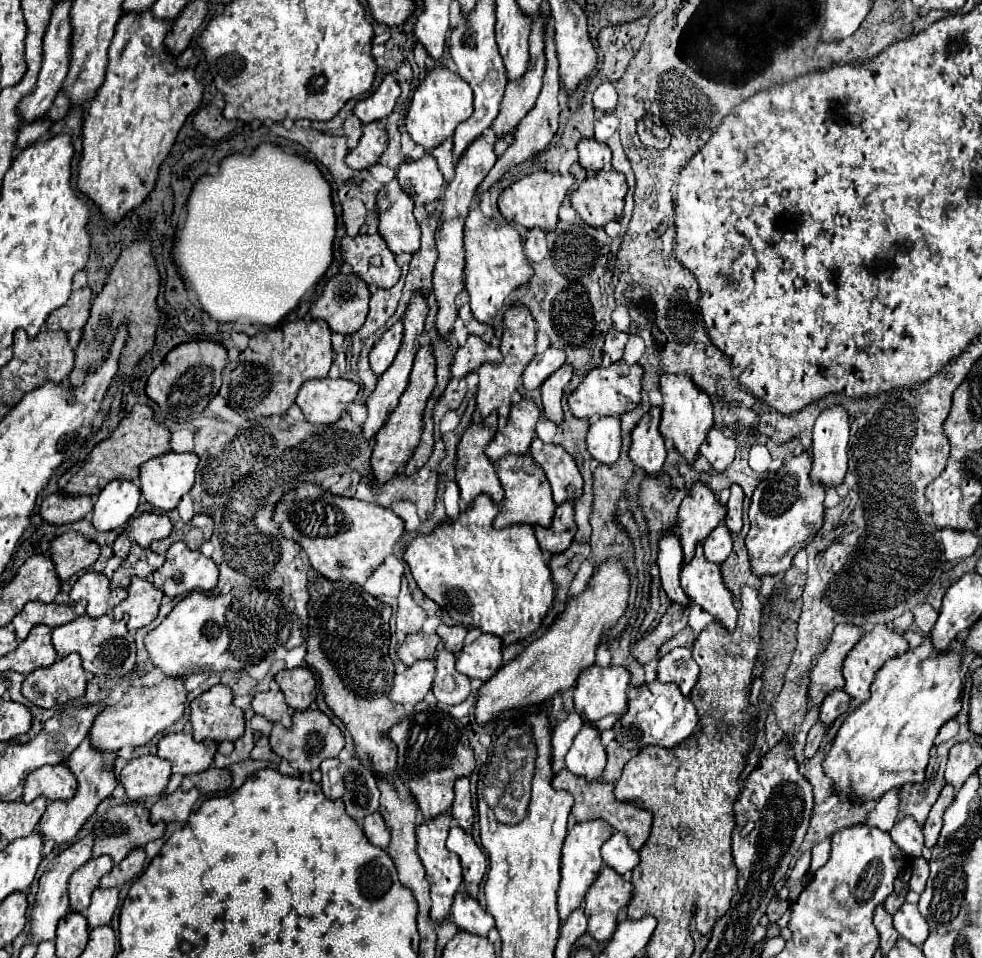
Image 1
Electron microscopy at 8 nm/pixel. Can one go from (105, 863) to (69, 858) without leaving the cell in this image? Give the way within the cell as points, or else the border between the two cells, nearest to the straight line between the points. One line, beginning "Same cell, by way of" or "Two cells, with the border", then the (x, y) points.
Two cells, with the border (69, 912), (69, 877), (81, 865), (84, 865), (92, 858)

